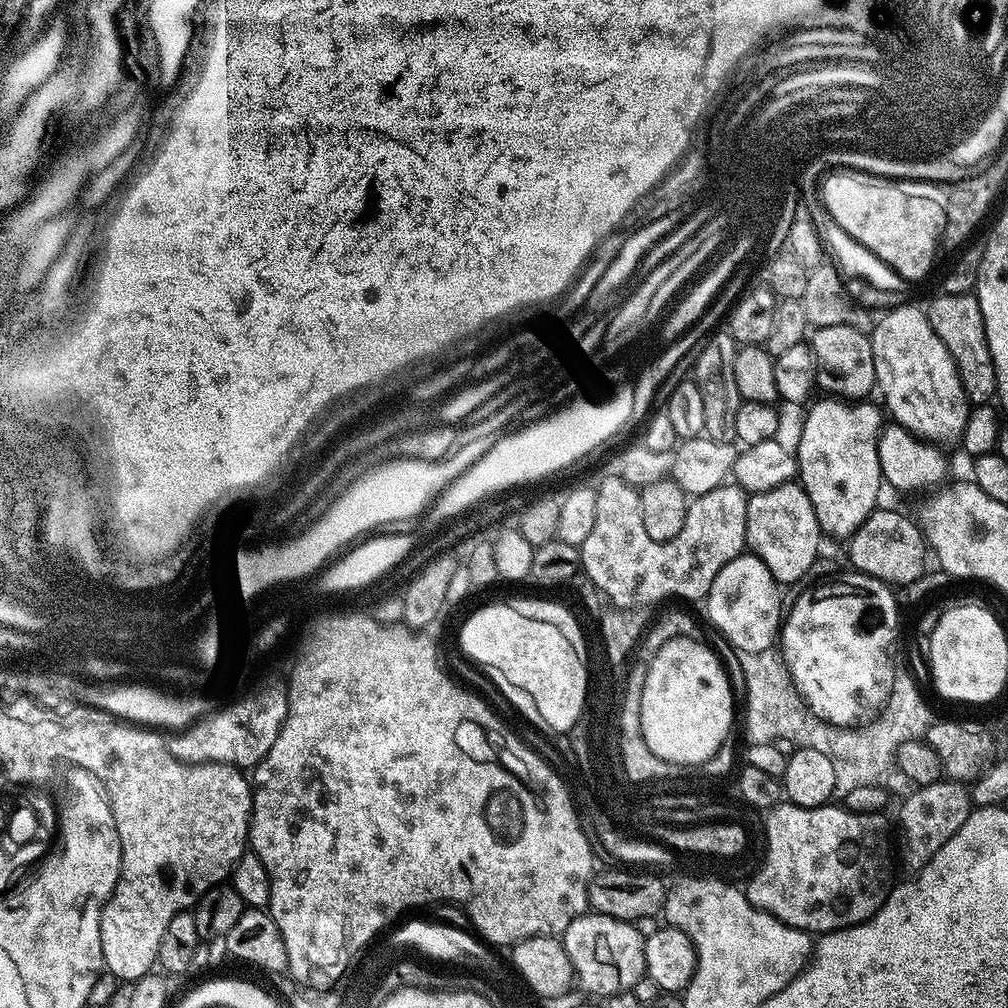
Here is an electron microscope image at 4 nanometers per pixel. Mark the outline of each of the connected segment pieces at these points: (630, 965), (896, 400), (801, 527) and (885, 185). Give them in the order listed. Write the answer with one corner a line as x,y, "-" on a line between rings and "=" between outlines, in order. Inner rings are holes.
589,911
574,918
562,933
562,943
567,953
576,961
576,972
580,972
584,988
593,997
607,998
627,992
637,984
644,971
645,937
635,923
604,916
600,912
=
898,306
877,319
870,333
877,389
881,390
888,412
895,423
925,441
955,441
966,426
970,407
964,387
957,374
956,363
950,358
938,334
930,326
927,313
916,306
=
796,482
749,495
746,538
751,555
766,562
766,570
770,570
770,574
780,586
803,581
804,575
822,552
822,533
818,518
814,514
814,506
810,506
806,490
=
853,170
829,171
822,182
826,210
850,238
878,254
906,282
920,280
931,270
946,222
944,205
936,196
911,192
899,179

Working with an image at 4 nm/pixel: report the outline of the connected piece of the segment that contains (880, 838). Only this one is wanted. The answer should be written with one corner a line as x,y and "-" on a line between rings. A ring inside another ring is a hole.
781,802
774,808
767,809
764,820
764,861
760,869
752,876
752,881
746,887
746,895
750,903
763,912
768,912
774,918
778,918
786,926
797,928
809,934
823,934
833,932
839,928
849,928
855,924
866,922
873,914
884,905
886,890
894,884
892,880
892,856
894,860
894,840
888,837
888,824
883,815
874,812
852,812
847,806
835,808
835,803
823,804
821,808
803,808
791,802

